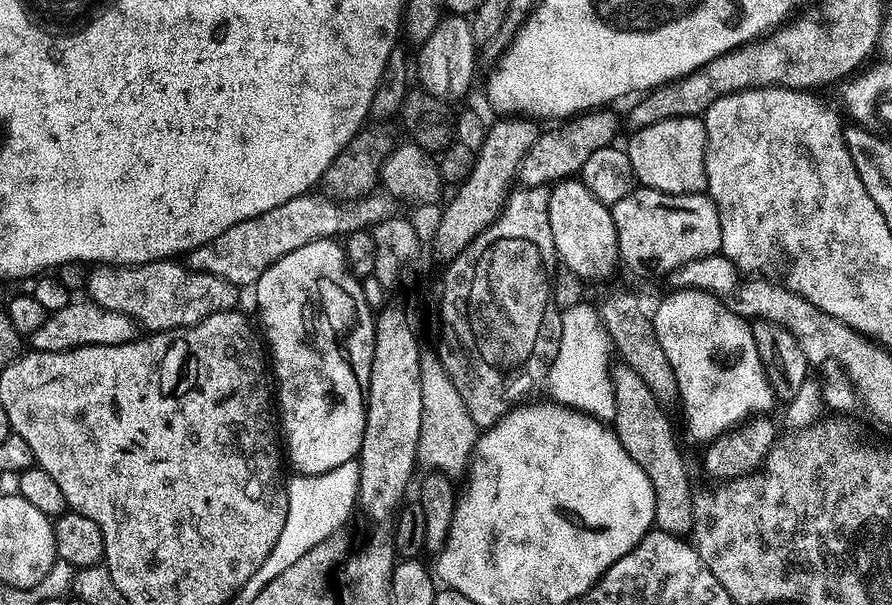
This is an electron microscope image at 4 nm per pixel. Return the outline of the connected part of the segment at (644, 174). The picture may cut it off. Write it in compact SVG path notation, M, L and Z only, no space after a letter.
M699 116L666 118L654 126L635 129L626 143L630 166L634 166L637 185L662 190L666 194L704 194L706 178L706 130Z

